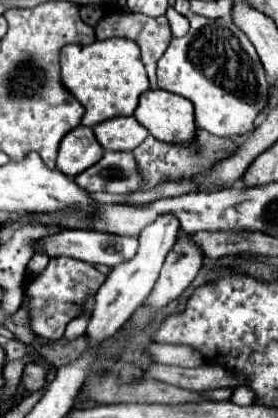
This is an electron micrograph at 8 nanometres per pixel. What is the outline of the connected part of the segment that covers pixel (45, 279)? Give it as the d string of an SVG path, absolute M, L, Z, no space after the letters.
M53 256L43 270L43 274L29 278L25 282L25 296L29 298L29 328L37 336L45 336L49 340L59 340L65 332L65 326L85 314L85 302L91 294L99 290L107 276L97 272L91 264L67 258L67 256Z

